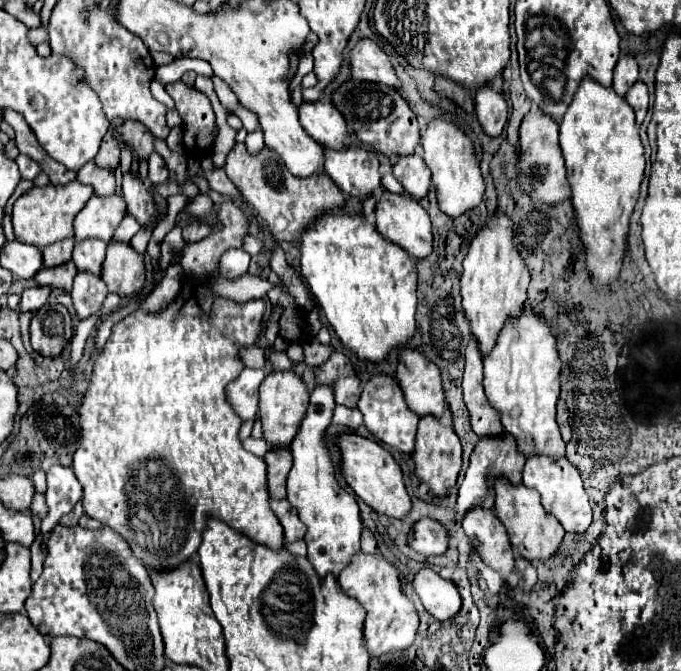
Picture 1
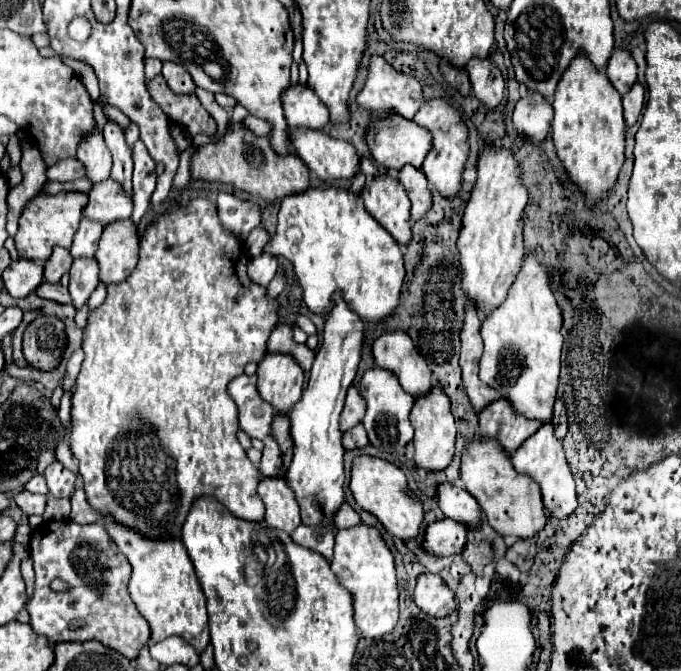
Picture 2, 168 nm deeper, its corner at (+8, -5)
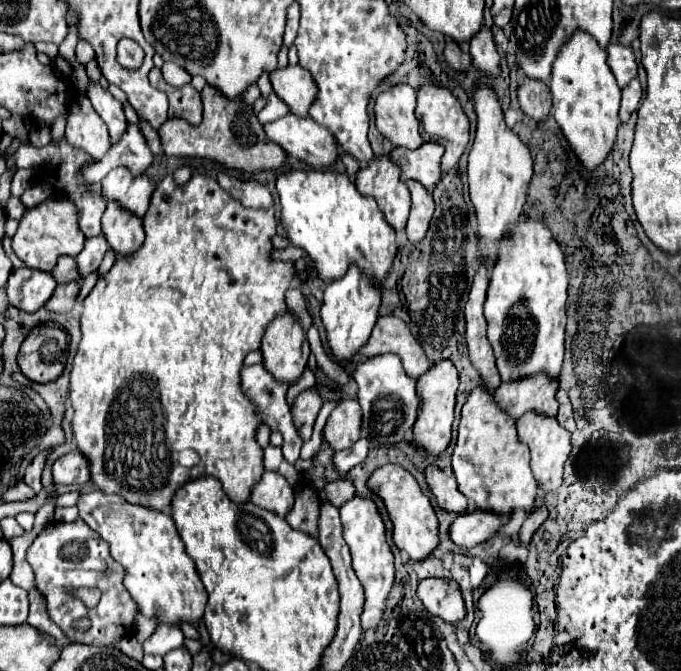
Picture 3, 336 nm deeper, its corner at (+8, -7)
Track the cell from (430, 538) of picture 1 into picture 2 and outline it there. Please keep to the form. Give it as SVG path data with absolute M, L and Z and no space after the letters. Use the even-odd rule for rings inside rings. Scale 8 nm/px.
M439 520L431 522L425 530L425 538L421 542L421 548L429 556L453 556L459 554L467 542L469 528L463 524L457 524L455 520Z

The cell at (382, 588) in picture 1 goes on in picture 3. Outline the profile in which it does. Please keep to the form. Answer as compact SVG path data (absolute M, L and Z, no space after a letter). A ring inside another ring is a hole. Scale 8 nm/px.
M353 496L351 500L347 500L341 508L341 524L343 524L343 538L351 548L351 556L353 556L353 570L357 574L357 578L361 580L363 588L365 588L365 610L361 614L361 628L363 632L360 640L364 638L365 630L373 628L379 624L383 608L385 608L385 600L387 594L393 586L393 574L395 574L395 566L393 566L393 552L387 544L385 538L385 524L383 518L377 510L377 504L371 498L363 498L363 496Z

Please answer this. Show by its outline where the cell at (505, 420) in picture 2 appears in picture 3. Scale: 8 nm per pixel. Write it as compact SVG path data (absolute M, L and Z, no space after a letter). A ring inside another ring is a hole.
M533 374L533 378L519 378L517 382L503 382L495 392L499 406L515 420L527 410L537 410L539 414L555 416L557 400L555 392L559 388L557 378L545 378L545 374Z

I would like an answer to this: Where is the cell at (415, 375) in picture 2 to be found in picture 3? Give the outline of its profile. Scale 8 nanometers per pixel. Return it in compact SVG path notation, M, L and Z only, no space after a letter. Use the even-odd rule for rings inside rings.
M379 316L369 342L359 350L359 354L365 358L387 354L387 352L397 354L403 360L407 374L413 378L419 378L429 368L421 344L415 340L407 324L397 316Z

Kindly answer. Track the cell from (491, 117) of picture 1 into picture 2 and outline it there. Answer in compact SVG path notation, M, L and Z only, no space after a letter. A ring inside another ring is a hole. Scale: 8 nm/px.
M473 58L467 68L469 78L471 78L471 86L473 86L473 96L487 108L487 110L495 110L501 100L503 100L503 88L505 82L501 78L501 72L495 68L495 64L487 58L487 60L479 60Z

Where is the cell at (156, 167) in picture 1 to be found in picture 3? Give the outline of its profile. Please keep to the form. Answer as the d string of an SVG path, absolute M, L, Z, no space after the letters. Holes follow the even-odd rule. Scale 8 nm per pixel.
M129 124L125 134L119 138L119 142L115 142L109 152L105 154L103 160L83 168L83 176L87 178L89 184L101 182L101 178L105 176L105 172L117 168L117 166L125 166L131 170L131 174L143 174L153 162L153 154L139 130L137 124Z

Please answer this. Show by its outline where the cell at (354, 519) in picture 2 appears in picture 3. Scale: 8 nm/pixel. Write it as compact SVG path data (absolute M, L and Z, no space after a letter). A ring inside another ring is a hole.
M341 478L341 480L329 482L325 486L325 498L331 498L331 502L335 506L341 506L343 502L347 502L353 496L355 496L355 486L349 478Z

